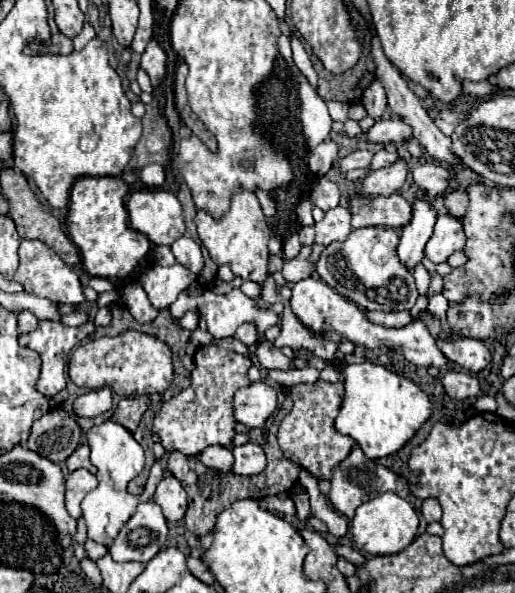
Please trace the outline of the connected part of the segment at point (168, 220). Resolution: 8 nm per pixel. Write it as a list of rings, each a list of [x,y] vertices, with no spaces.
[[[132,191],[126,209],[130,227],[144,233],[156,245],[172,245],[186,231],[180,201],[170,191]]]

